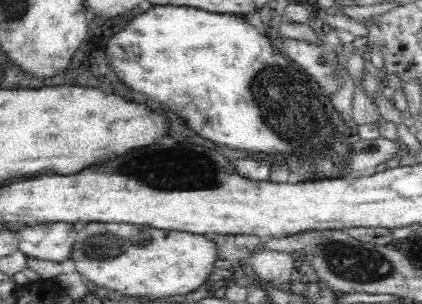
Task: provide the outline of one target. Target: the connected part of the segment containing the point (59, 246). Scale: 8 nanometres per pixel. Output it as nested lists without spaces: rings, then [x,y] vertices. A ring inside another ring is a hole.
[[[64,222],[26,225],[18,232],[18,249],[31,257],[65,262],[76,236],[74,225]]]

